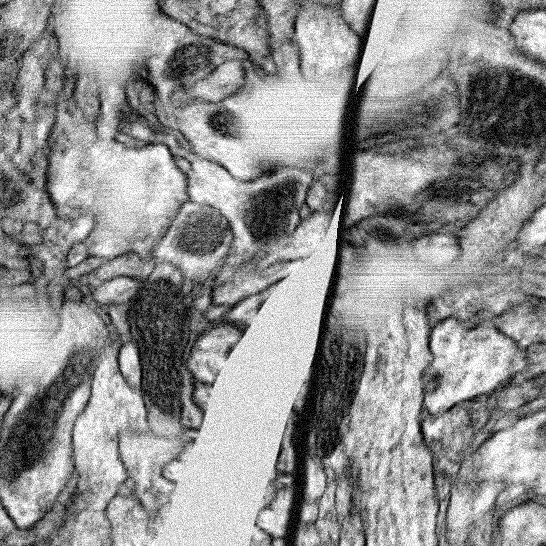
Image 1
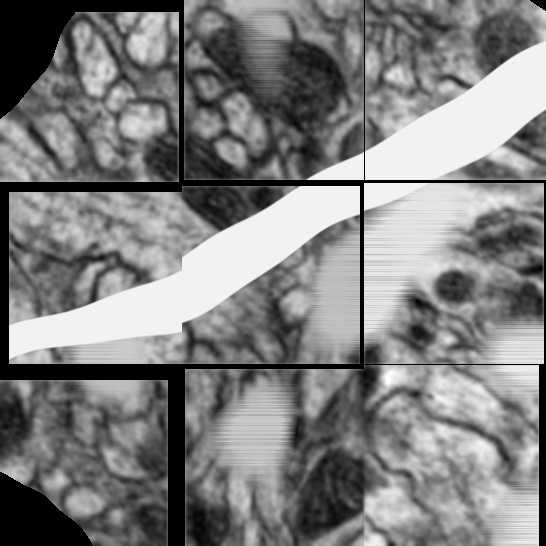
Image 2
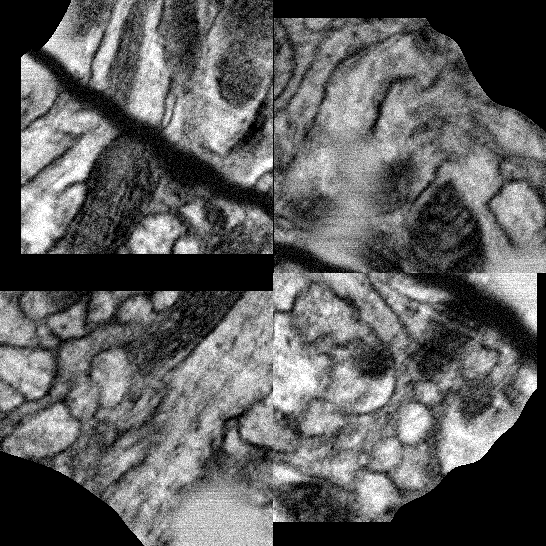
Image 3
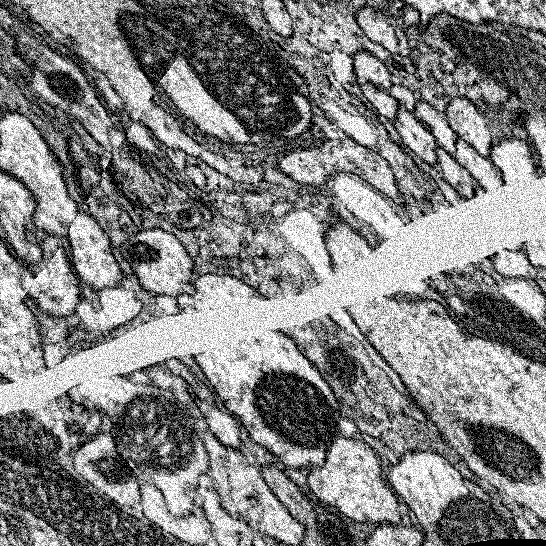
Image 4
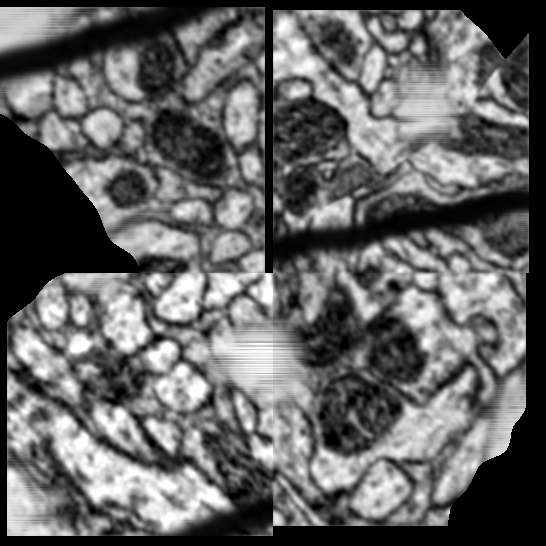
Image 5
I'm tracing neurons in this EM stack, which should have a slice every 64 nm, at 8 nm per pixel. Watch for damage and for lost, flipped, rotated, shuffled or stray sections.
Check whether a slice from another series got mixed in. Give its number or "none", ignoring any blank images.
4

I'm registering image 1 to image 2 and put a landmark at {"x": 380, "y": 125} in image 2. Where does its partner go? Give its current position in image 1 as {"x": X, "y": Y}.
{"x": 164, "y": 227}

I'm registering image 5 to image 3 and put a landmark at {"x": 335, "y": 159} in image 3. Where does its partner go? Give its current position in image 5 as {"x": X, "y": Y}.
{"x": 414, "y": 286}

